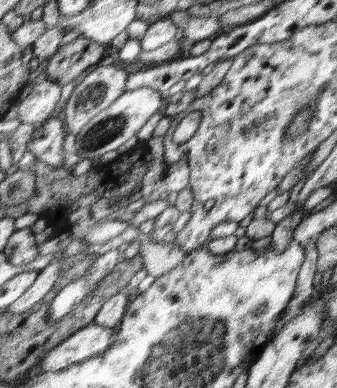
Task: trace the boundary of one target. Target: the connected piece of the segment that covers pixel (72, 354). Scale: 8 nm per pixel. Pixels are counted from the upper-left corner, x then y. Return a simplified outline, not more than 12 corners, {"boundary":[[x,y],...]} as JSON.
{"boundary":[[94,322],[38,364],[44,372],[103,355],[116,328]]}

